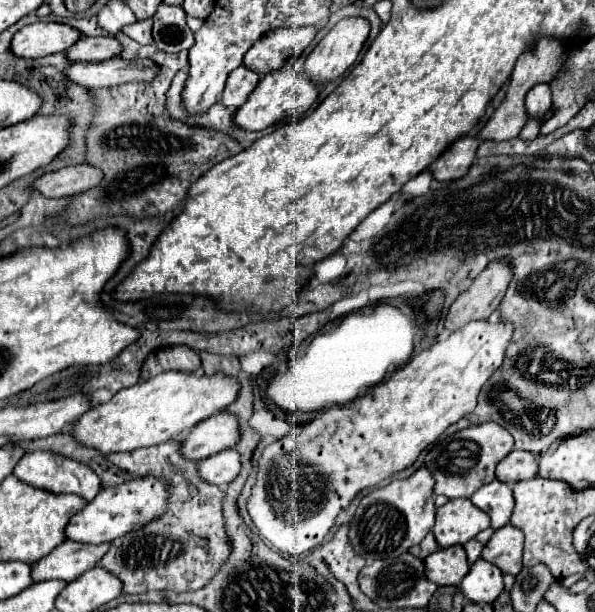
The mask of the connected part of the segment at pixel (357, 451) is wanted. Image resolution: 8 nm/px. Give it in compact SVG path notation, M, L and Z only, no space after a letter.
M489 319L467 323L467 325L463 325L461 329L453 331L445 341L435 343L433 347L429 347L429 349L421 351L419 355L415 355L407 365L403 365L399 371L395 371L387 381L383 381L383 383L379 383L377 387L369 389L369 391L363 395L363 397L369 399L369 403L365 403L363 397L357 397L357 399L353 399L353 403L333 407L333 409L325 411L323 415L319 415L317 419L313 419L305 429L301 429L299 433L295 433L295 437L289 435L289 441L285 443L285 447L283 447L283 437L281 437L279 441L275 441L271 447L267 447L267 449L263 451L263 457L259 459L259 465L257 465L257 485L253 487L253 493L251 493L251 497L249 497L249 515L251 515L253 525L257 527L257 531L259 531L267 541L271 541L279 551L289 553L289 555L293 555L293 557L299 557L299 555L311 551L313 547L317 547L317 545L323 541L323 537L327 535L327 531L329 531L329 527L333 525L333 521L335 521L335 517L339 515L339 511L349 505L349 501L355 497L355 493L359 493L361 489L375 487L375 485L379 485L383 479L387 479L389 475L395 475L397 471L401 471L401 469L405 469L405 467L411 467L411 465L415 463L415 459L419 457L419 453L421 453L427 445L431 445L449 425L457 423L461 417L465 417L467 413L471 413L471 411L477 407L477 397L479 397L481 387L483 387L485 381L489 381L489 377L503 365L505 351L507 351L507 347L509 347L511 335L513 335L513 325L507 323L507 321L501 321L501 319L495 321L495 323L491 323Z

